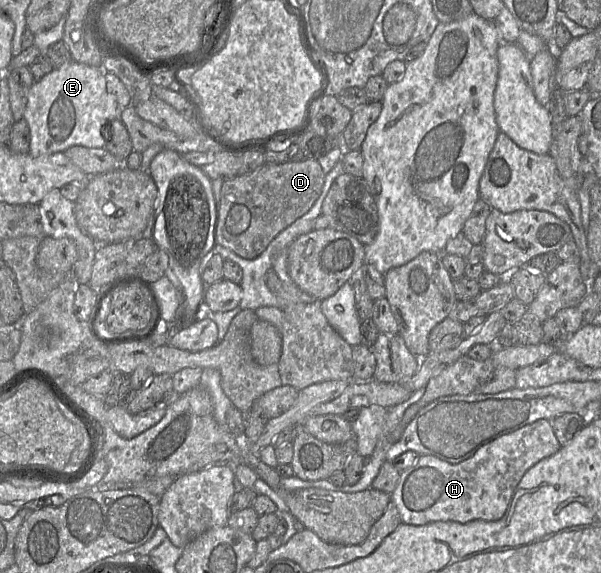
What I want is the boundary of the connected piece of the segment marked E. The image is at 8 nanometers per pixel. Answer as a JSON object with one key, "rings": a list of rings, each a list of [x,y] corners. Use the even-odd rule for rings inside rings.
{"rings":[[[74,60],[36,81],[30,89],[24,120],[30,128],[30,154],[39,157],[64,152],[72,146],[106,148],[105,127],[119,116],[116,96],[109,92],[102,67]]]}

